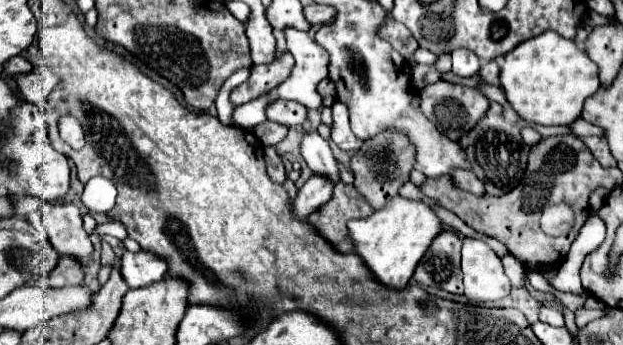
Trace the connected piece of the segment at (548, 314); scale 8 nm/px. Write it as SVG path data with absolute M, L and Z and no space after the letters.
M546 307L540 309L540 321L542 321L542 323L548 323L548 325L552 325L552 327L562 327L562 325L564 325L562 313L558 313L558 311L554 311L554 309L546 309Z

